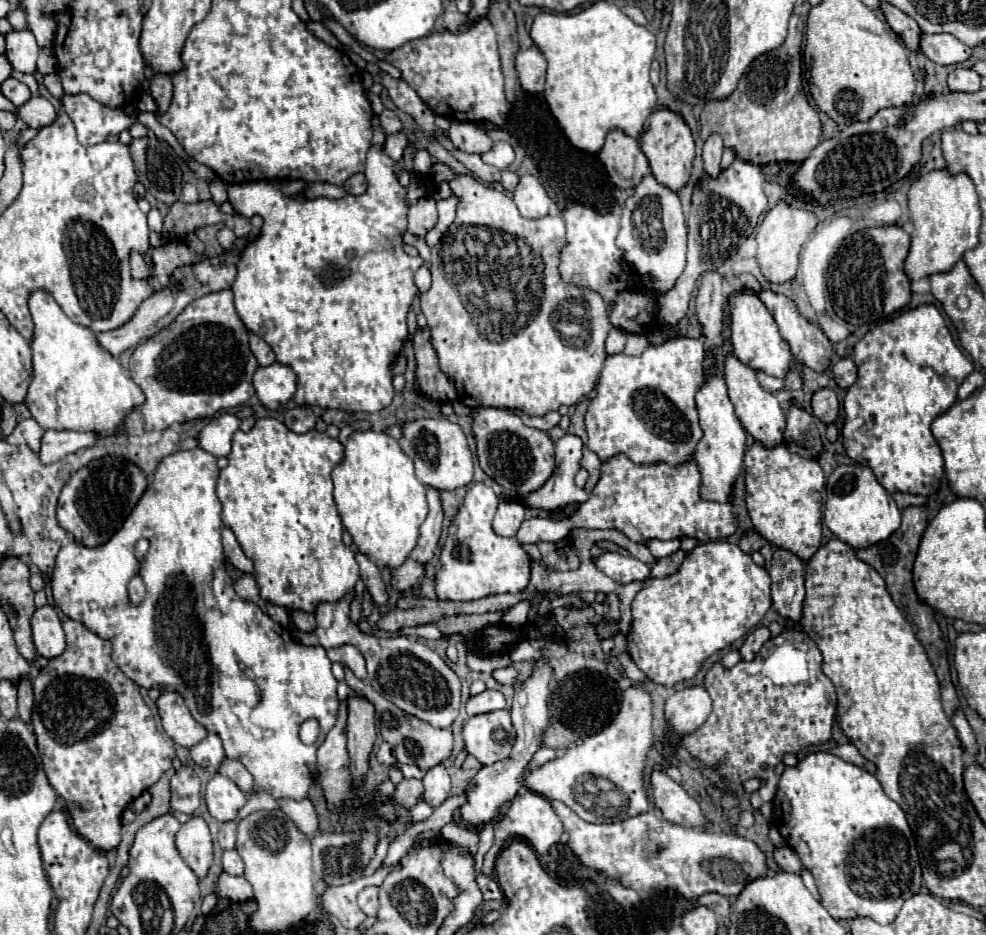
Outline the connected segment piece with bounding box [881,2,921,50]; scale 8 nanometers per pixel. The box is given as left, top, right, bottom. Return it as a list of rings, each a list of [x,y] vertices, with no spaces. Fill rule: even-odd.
[[[881,2],[881,12],[885,14],[885,20],[887,24],[893,28],[893,32],[911,48],[919,48],[919,36],[921,36],[921,30],[917,26],[917,22],[913,18],[909,18],[907,14],[903,14],[899,8],[887,4],[887,2]]]

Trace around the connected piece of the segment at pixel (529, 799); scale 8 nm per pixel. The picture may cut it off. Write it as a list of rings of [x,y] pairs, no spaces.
[[[527,792],[527,794],[523,794],[523,796],[517,796],[517,798],[513,798],[513,804],[511,804],[509,812],[505,814],[505,818],[495,824],[495,842],[493,842],[491,850],[485,854],[483,872],[485,872],[487,876],[493,874],[497,856],[501,854],[501,850],[503,850],[511,840],[523,840],[523,838],[525,838],[525,842],[529,842],[531,848],[541,848],[541,854],[547,854],[549,848],[560,841],[561,834],[563,834],[561,820],[559,820],[559,816],[555,814],[555,810],[551,808],[551,804],[547,802],[547,798],[537,796],[537,794],[531,794],[531,792]]]

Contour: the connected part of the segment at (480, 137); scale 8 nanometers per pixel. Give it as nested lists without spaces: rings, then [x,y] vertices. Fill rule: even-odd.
[[[451,122],[447,136],[455,144],[455,148],[459,148],[463,152],[483,154],[483,152],[491,150],[491,146],[495,144],[495,140],[473,122]]]

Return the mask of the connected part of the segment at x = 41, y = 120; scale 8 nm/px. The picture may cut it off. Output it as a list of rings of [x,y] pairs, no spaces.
[[[31,96],[23,106],[19,106],[17,114],[29,128],[43,128],[57,118],[55,106],[43,96]]]

